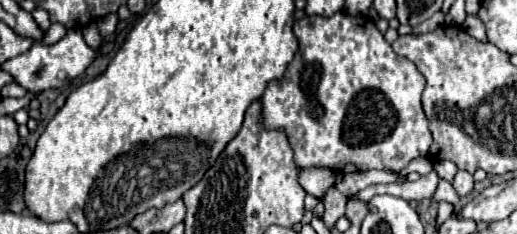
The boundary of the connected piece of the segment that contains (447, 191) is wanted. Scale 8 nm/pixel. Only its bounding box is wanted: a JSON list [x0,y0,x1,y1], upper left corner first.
[434,179,460,205]

